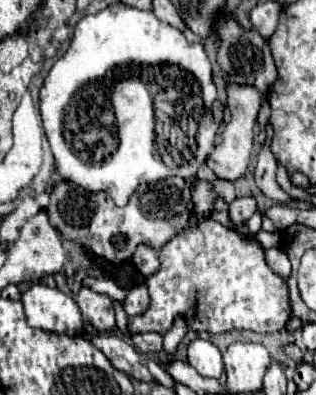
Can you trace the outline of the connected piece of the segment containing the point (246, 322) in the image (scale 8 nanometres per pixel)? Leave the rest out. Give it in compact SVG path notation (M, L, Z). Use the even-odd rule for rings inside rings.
M214 219L200 221L196 227L186 227L172 241L168 241L160 253L160 271L148 277L150 305L142 315L128 317L130 335L156 331L166 335L172 323L182 317L188 331L194 333L224 333L232 329L250 329L254 333L272 333L286 329L291 316L289 292L284 279L276 275L264 261L264 249L256 239L248 239L232 229L226 229Z

